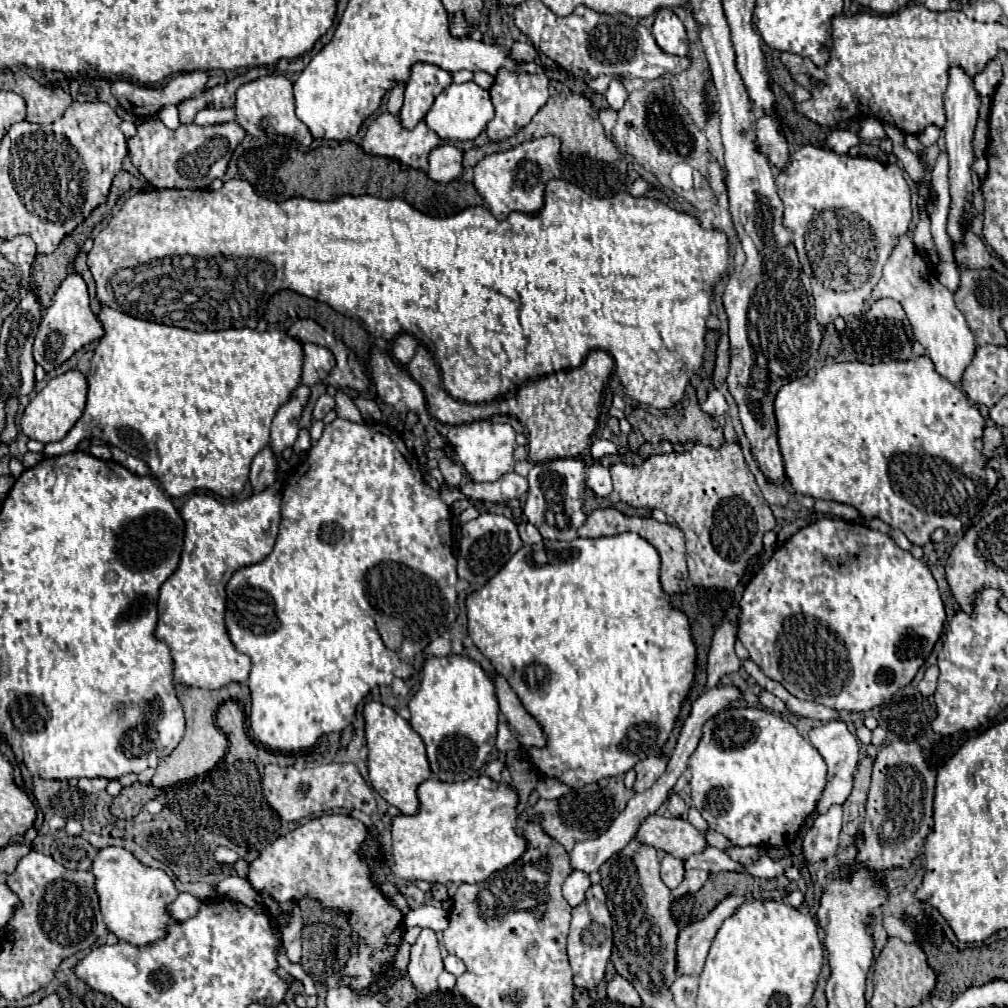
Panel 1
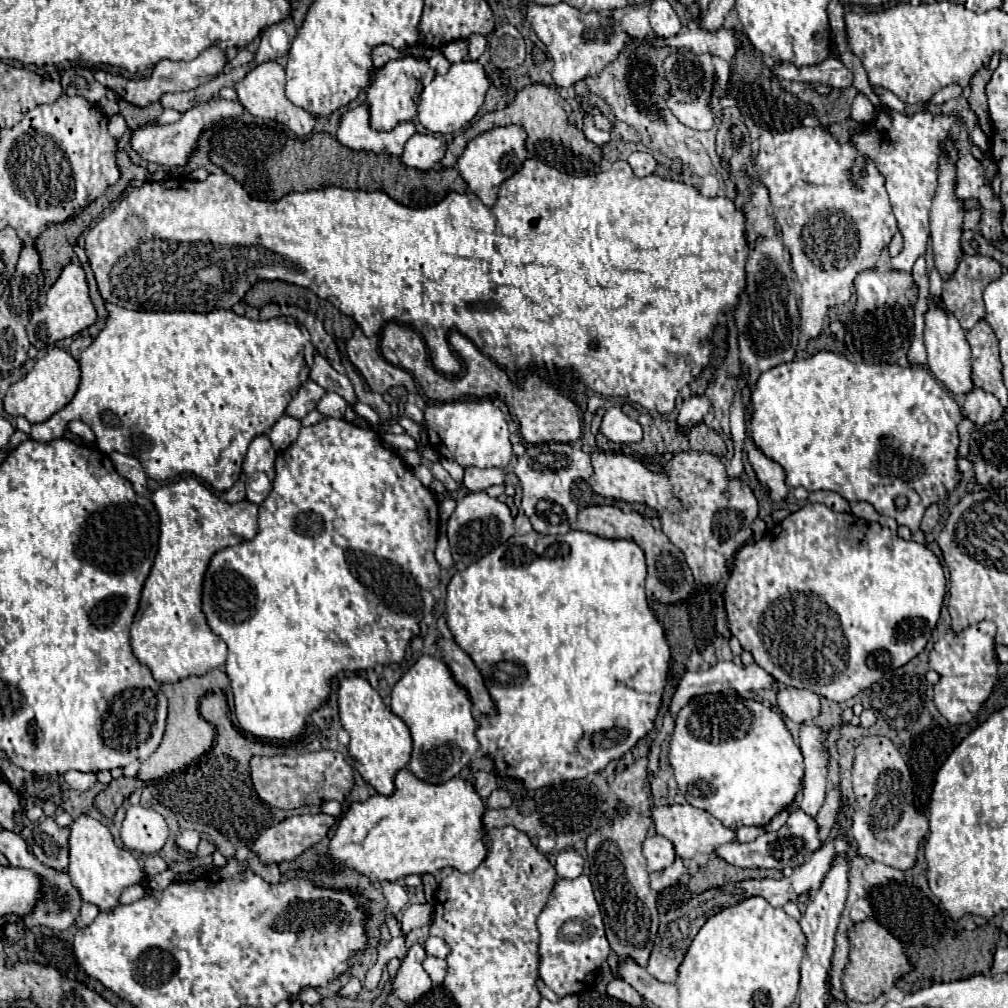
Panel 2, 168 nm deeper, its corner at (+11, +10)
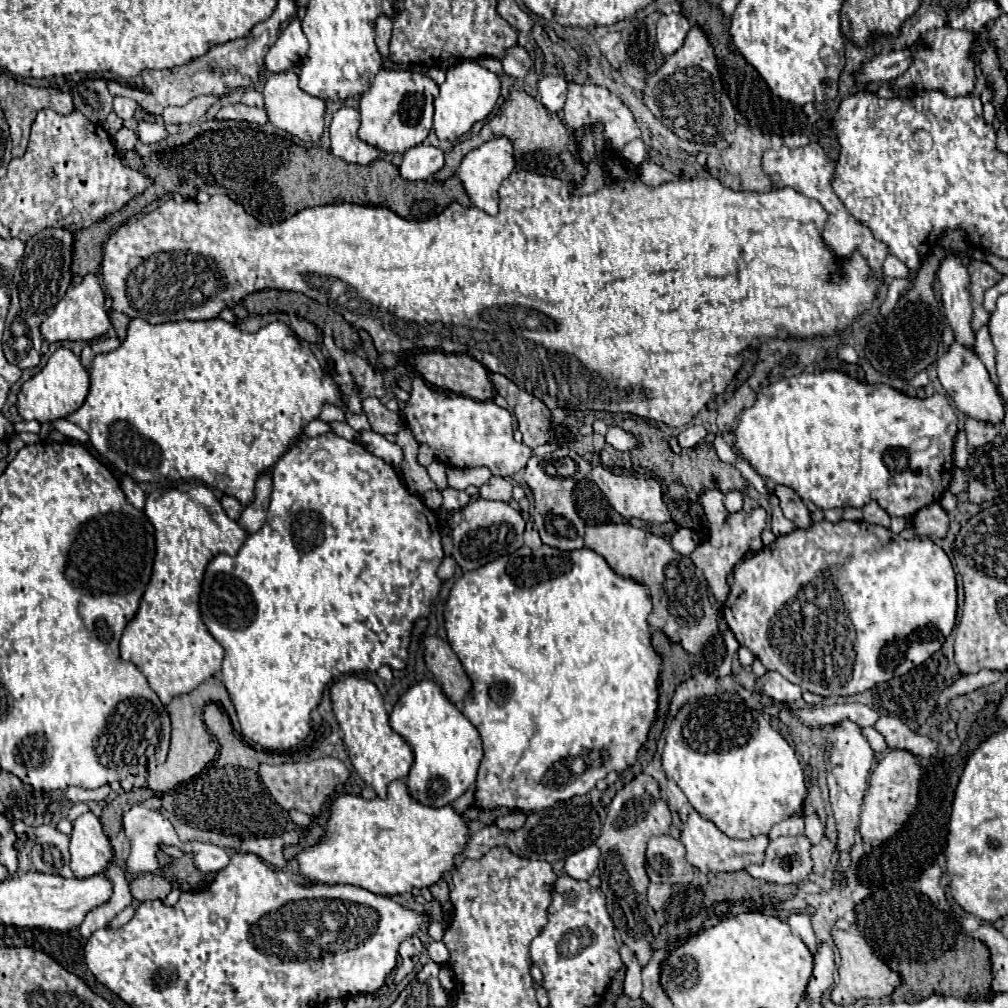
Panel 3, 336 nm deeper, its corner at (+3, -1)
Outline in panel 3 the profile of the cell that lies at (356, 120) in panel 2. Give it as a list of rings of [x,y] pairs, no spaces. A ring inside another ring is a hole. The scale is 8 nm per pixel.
[[[341,107],[333,113],[329,133],[331,133],[331,153],[345,159],[347,163],[369,165],[379,157],[387,157],[381,149],[365,143],[357,131],[361,125],[359,111],[353,107]]]

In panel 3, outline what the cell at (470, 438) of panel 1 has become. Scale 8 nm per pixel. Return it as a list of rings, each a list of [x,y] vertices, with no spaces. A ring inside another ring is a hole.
[[[421,377],[413,379],[413,391],[403,411],[403,419],[407,427],[411,427],[415,439],[427,443],[435,451],[435,459],[447,467],[487,467],[497,477],[513,477],[531,457],[531,449],[515,441],[513,417],[507,409],[493,401],[439,393]]]

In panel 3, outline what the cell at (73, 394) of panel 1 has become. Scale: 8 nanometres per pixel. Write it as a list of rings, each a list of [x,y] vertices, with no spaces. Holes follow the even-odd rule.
[[[59,347],[47,361],[47,365],[29,381],[23,383],[19,391],[17,411],[25,421],[39,421],[39,423],[53,423],[57,419],[69,417],[77,411],[89,393],[89,373],[81,367],[79,359],[65,347]]]

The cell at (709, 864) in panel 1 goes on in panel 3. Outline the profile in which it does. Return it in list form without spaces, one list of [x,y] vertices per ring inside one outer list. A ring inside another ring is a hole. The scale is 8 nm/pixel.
[[[805,835],[779,837],[769,843],[765,861],[761,865],[749,865],[745,871],[751,877],[773,883],[799,883],[813,871],[811,843]]]

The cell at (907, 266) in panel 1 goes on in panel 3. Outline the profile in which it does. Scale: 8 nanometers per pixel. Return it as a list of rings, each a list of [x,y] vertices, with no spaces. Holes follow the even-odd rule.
[[[953,341],[949,345],[949,349],[937,359],[937,373],[939,373],[939,381],[945,387],[945,391],[949,393],[949,397],[953,399],[955,407],[965,413],[967,417],[979,419],[979,421],[991,421],[991,423],[1001,423],[1003,421],[1003,403],[1001,397],[997,395],[989,373],[985,369],[985,365],[981,363],[981,359],[975,355],[973,349]]]

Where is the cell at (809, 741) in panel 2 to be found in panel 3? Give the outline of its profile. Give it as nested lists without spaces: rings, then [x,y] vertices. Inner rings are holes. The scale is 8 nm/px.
[[[811,813],[811,815],[805,815],[805,835],[809,837],[809,841],[813,845],[817,845],[823,835],[825,835],[825,825],[821,821],[821,817],[817,813]]]

